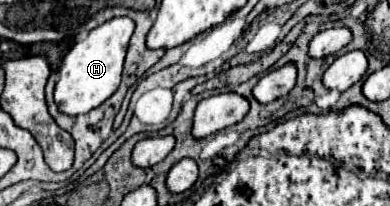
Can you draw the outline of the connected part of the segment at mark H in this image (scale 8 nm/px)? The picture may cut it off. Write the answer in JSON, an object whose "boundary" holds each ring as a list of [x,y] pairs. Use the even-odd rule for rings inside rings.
{"boundary":[[[115,17],[95,27],[87,39],[79,41],[63,59],[59,67],[59,81],[55,85],[55,103],[65,115],[81,115],[107,101],[121,83],[123,61],[135,23],[129,17]]]}

